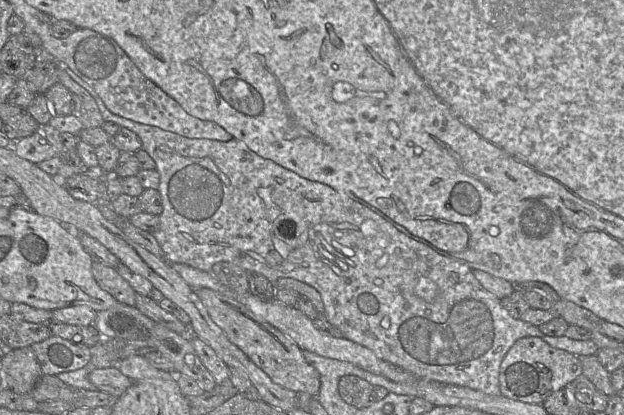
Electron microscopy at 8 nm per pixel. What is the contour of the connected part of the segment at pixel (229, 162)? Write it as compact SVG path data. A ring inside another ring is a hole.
M63 66L63 68L73 81L84 88L95 99L103 120L105 122L113 122L120 127L125 127L136 133L141 139L142 149L154 159L156 164L155 169L160 174L158 190L162 197L163 211L159 215L159 228L156 232L152 233L152 235L160 245L164 253L164 259L167 262L186 264L206 272L210 272L213 265L218 262L228 262L242 268L247 273L261 274L271 282L276 281L279 278L293 278L304 282L320 293L324 303L324 317L330 324L342 332L344 338L369 348L380 359L405 370L418 379L464 386L479 390L488 395L501 395L499 387L501 362L512 345L520 338L527 336L538 337L551 347L565 350L580 358L596 355L598 353L599 348L591 340L573 340L566 336L550 337L543 334L537 326L520 319L514 319L507 310L501 306L499 298L486 290L479 281L477 281L473 274L473 270L468 264L438 254L430 247L412 239L406 235L408 231L404 227L381 212L363 205L323 183L303 178L295 172L276 164L272 160L259 156L241 140L232 139L228 142L223 142L213 139L188 138L171 131L163 130L157 126L139 123L115 115L106 108L103 101L92 87L73 73L69 67Z

